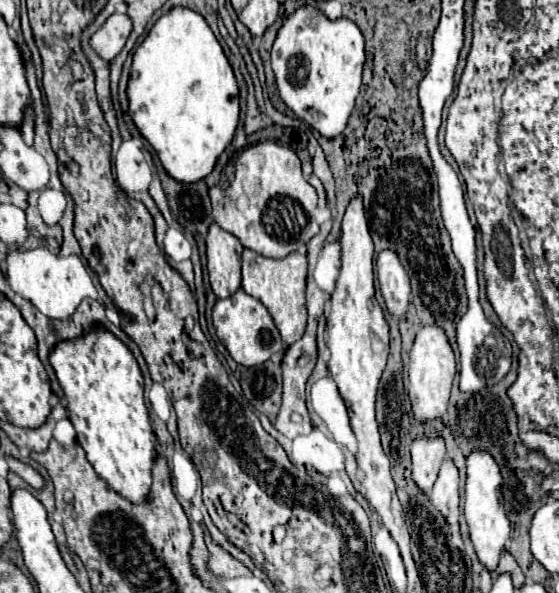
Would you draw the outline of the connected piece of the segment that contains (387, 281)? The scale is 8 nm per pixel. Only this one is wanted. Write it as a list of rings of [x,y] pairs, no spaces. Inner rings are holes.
[[[382,250],[376,260],[376,270],[388,310],[394,316],[402,316],[410,304],[410,282],[400,256],[394,250]]]

